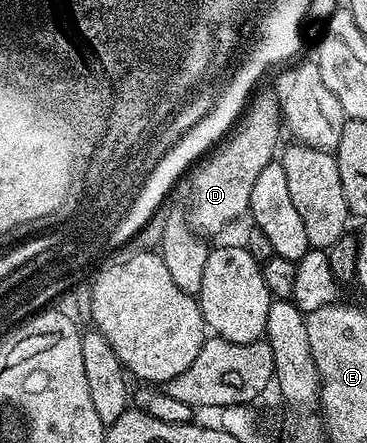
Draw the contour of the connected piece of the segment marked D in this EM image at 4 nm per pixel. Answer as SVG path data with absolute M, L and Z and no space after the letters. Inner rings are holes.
M256 92L251 97L249 104L242 112L242 116L235 121L231 131L190 170L191 209L189 208L189 224L196 233L204 238L214 238L223 227L244 216L250 210L253 179L257 179L257 175L261 175L264 167L269 167L269 163L276 160L277 150L280 148L281 109L276 99L274 101L269 94L261 92Z

